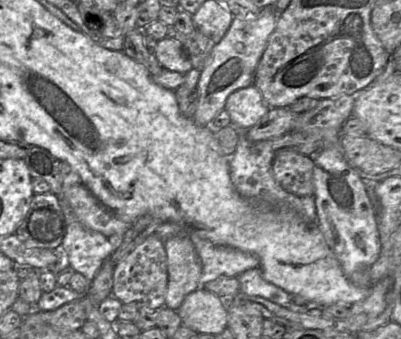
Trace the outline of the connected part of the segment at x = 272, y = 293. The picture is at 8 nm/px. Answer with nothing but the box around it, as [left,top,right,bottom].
[237,267,295,309]

